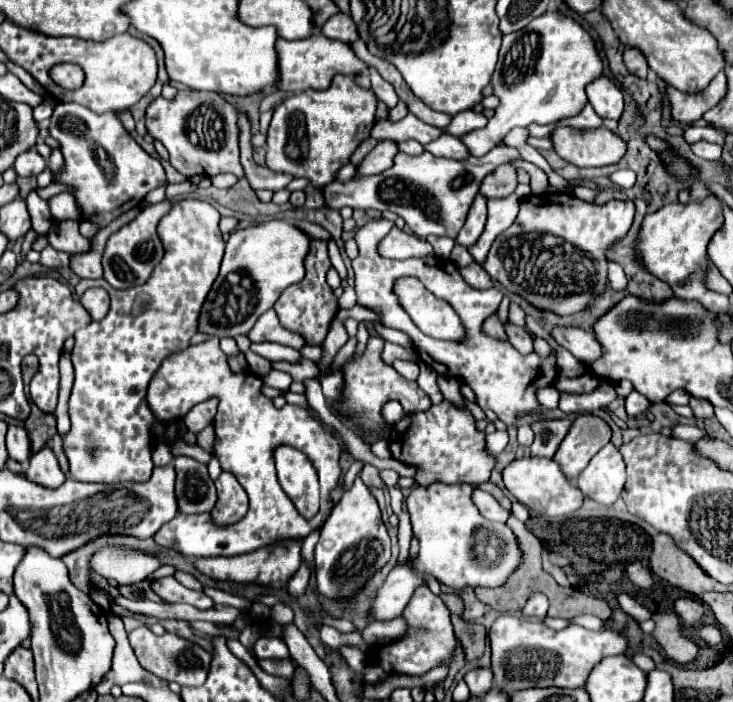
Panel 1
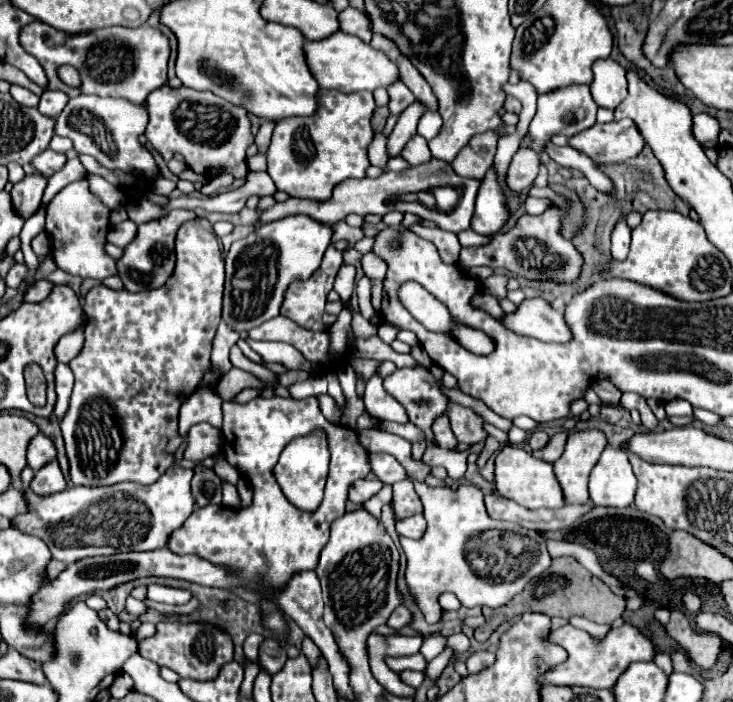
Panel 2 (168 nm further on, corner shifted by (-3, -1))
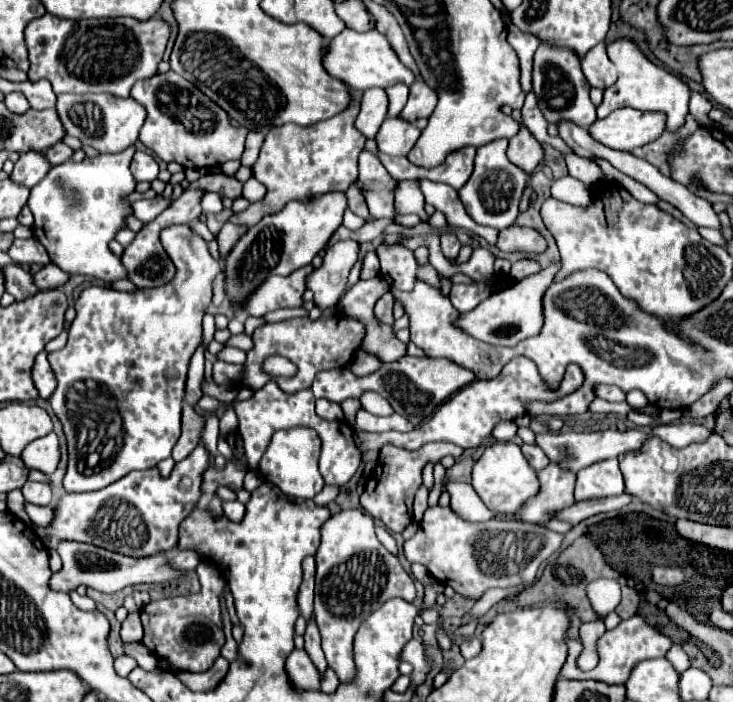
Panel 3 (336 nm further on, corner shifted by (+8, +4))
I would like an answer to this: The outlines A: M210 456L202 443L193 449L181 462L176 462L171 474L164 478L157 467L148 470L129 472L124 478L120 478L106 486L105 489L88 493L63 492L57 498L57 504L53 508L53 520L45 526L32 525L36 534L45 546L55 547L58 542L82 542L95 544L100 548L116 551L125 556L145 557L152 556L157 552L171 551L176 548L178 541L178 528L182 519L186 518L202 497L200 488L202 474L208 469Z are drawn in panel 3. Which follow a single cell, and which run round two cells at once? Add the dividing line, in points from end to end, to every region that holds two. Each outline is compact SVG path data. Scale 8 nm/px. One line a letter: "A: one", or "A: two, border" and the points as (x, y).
A: one

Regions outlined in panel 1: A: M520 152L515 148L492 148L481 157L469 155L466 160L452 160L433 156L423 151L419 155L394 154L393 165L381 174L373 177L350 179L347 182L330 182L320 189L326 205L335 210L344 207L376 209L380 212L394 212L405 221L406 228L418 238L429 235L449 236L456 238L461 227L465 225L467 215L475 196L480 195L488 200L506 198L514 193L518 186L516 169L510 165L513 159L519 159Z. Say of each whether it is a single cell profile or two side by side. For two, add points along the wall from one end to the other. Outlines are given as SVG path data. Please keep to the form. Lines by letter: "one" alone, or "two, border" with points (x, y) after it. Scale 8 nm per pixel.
A: two, border (509, 163), (499, 164), (488, 173), (477, 186), (478, 194)

